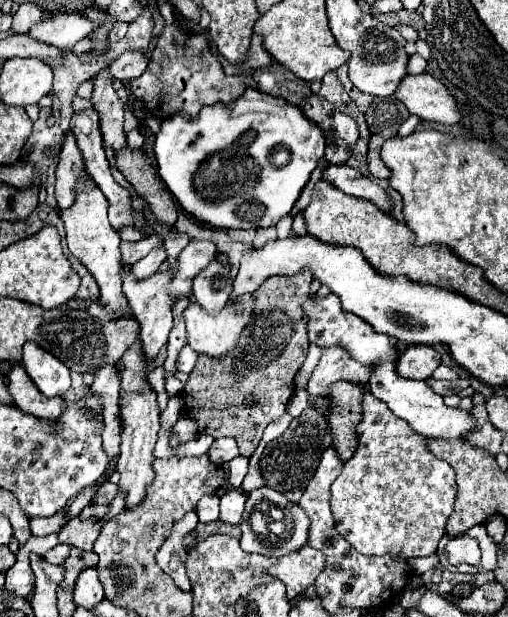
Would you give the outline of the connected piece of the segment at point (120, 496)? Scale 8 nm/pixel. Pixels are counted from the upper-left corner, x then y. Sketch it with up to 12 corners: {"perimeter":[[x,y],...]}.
{"perimeter":[[118,491],[111,503],[111,513],[101,519],[101,525],[121,513],[126,494]]}

